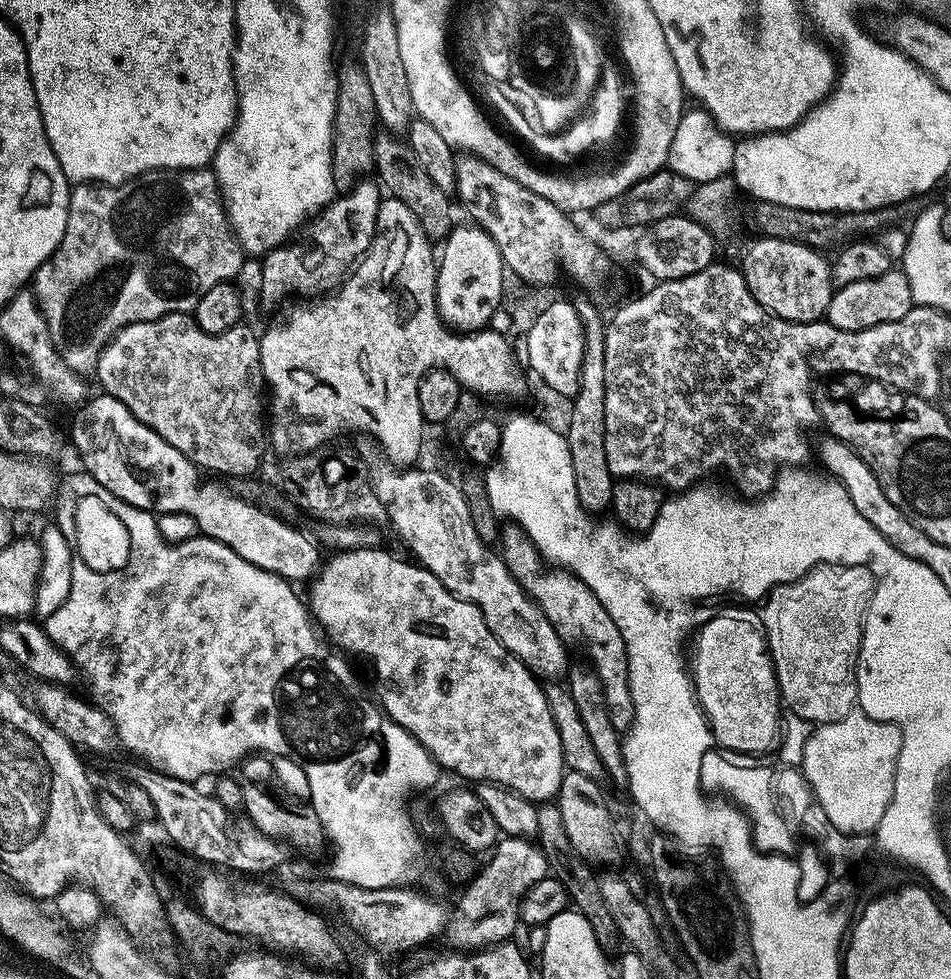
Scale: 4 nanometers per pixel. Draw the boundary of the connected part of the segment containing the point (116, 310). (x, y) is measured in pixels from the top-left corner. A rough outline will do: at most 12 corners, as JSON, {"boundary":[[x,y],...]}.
{"boundary":[[211,167],[77,184],[34,277],[81,374],[246,253]]}

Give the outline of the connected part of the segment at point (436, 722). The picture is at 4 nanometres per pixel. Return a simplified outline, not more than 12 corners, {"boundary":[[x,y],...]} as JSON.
{"boundary":[[371,546],[310,612],[441,769],[551,801],[541,681],[429,568]]}

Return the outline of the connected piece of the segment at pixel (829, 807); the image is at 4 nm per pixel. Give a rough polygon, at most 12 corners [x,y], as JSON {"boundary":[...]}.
{"boundary":[[855,705],[817,725],[800,768],[823,817],[846,832],[879,829],[894,786],[860,786]]}

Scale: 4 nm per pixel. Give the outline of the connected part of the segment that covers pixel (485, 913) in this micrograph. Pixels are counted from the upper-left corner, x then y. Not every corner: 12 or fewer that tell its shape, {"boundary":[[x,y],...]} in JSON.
{"boundary":[[496,841],[460,896],[456,950],[503,944],[549,879],[539,843]]}

